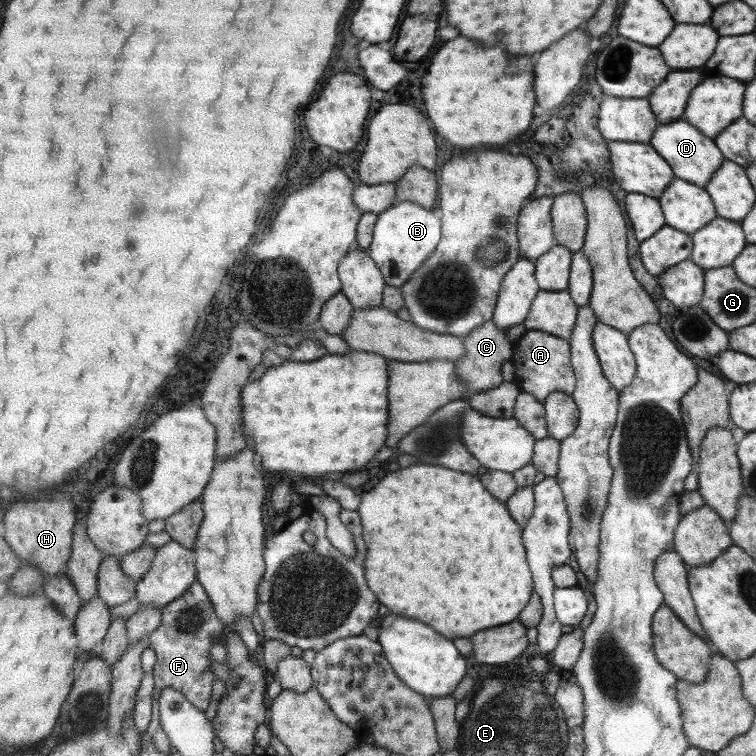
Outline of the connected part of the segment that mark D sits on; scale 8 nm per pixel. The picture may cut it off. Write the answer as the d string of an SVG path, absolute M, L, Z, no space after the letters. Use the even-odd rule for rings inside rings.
M680 118L670 124L661 124L655 130L649 142L672 166L675 176L699 187L705 187L711 181L713 174L723 165L724 154L719 149L715 139L708 138L685 118Z

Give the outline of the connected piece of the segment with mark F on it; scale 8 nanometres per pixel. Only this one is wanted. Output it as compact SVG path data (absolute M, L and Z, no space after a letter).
M197 580L192 582L190 588L175 598L171 603L168 603L163 608L163 617L160 626L149 634L151 638L151 645L149 646L152 650L156 651L157 661L153 668L153 674L155 676L155 694L153 699L153 706L155 713L151 715L151 724L148 726L147 734L152 738L154 746L162 752L162 754L171 753L171 740L168 738L166 731L163 729L162 723L160 723L160 707L159 700L161 694L170 688L177 690L182 693L198 710L202 712L206 711L208 704L210 704L210 692L212 692L212 680L216 677L212 670L210 670L210 658L208 658L208 650L212 648L212 644L217 642L222 644L221 640L218 640L220 632L224 628L223 619L217 614L215 606L208 596L207 591L204 590L201 582Z

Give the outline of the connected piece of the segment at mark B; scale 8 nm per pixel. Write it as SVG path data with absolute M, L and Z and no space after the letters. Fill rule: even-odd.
M402 201L378 215L373 242L367 253L375 260L376 266L379 266L386 284L401 287L435 253L438 240L440 240L440 218L419 203Z

